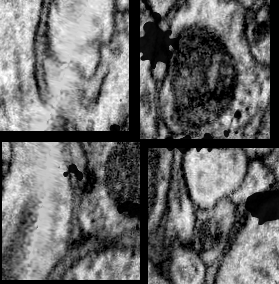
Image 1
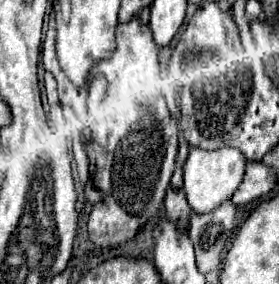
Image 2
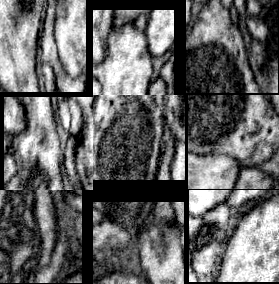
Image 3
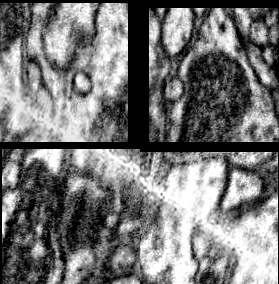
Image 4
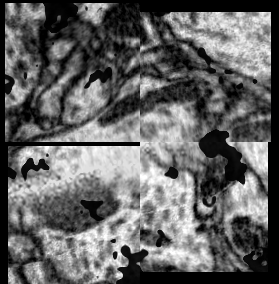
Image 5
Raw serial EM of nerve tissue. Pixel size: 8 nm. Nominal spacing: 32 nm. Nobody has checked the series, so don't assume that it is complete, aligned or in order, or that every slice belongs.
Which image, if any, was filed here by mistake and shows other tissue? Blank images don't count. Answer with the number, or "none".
5

